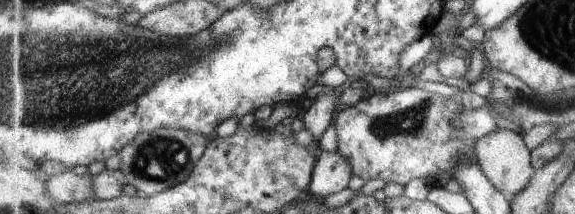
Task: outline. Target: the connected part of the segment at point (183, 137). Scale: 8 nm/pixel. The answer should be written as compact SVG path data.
M162 127L137 135L131 143L121 150L120 170L125 173L127 183L133 185L141 195L154 196L165 193L173 187L185 183L189 175L195 171L197 163L204 157L208 150L210 138L197 135L192 131Z

